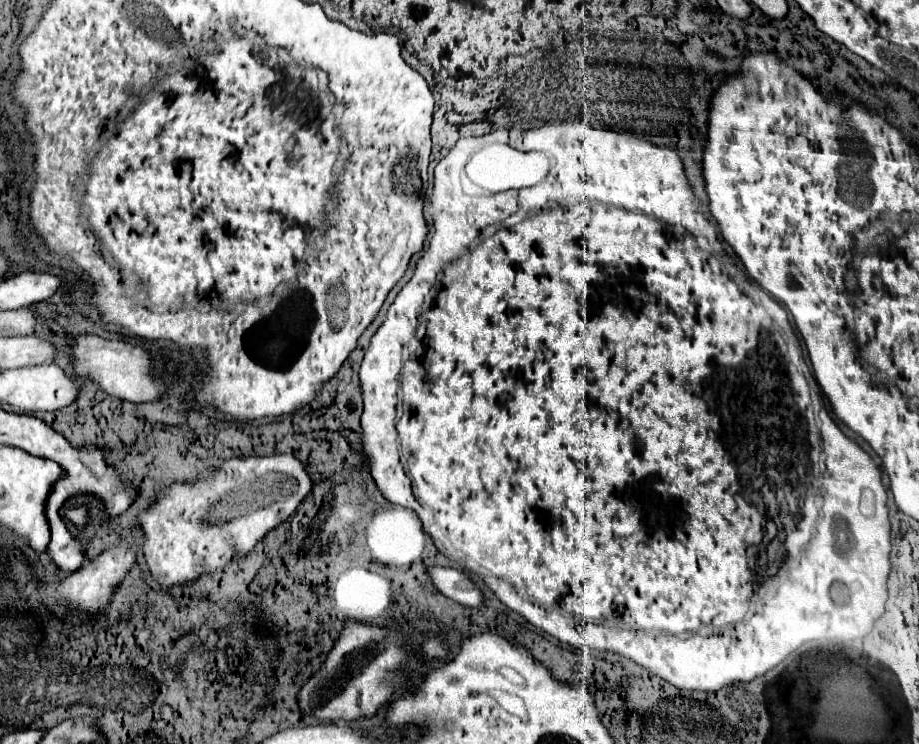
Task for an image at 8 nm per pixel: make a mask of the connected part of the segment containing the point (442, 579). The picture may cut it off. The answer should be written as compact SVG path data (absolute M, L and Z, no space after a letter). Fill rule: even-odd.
M429 568L433 584L447 598L463 604L479 608L485 602L483 592L473 584L471 576L459 568Z

